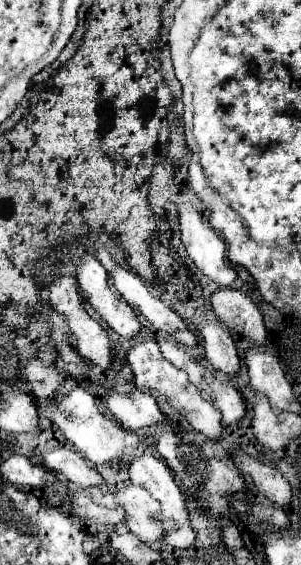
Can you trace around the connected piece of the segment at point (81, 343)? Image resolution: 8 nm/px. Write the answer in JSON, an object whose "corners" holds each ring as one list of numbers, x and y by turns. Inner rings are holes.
{"corners":[[61,275,61,277,57,277,57,279,49,285,49,299,51,299,53,309,59,311,59,313,65,317,65,321,69,323,69,329,71,329,71,333,75,335,75,343,73,343,75,351,77,351,81,357,89,359,91,363,95,363,95,365,99,365,99,367,109,367,109,365,111,365,111,339,109,339,109,335,107,335,107,331,105,331,97,321,93,321,93,319,89,317,89,313,83,309,83,299,81,299,81,295,79,295,79,291,77,291,75,277,73,277,73,275]]}

